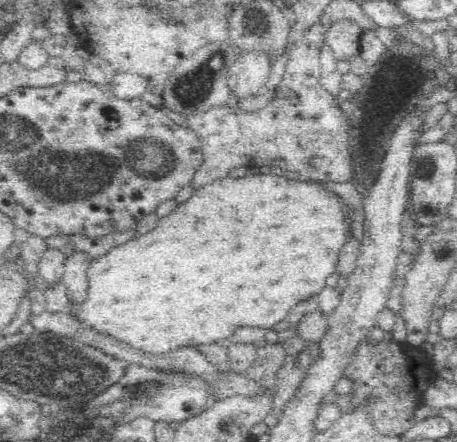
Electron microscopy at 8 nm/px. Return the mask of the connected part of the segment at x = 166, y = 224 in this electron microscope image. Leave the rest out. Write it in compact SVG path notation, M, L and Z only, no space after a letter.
M251 174L251 176L241 176L241 178L217 178L210 183L201 185L197 190L193 190L192 197L179 203L171 212L164 214L157 221L155 228L147 234L138 234L135 238L127 240L122 244L117 244L114 248L103 253L101 256L90 260L85 276L87 288L85 288L85 298L83 300L73 300L73 295L69 296L69 310L73 320L81 328L89 328L95 332L99 338L113 338L133 350L139 350L141 354L147 356L160 357L167 352L173 352L177 348L185 346L199 346L199 344L211 344L221 340L223 336L227 338L229 332L237 330L239 326L263 326L269 328L277 324L287 310L297 304L299 298L315 294L323 288L323 280L327 274L333 270L337 262L337 250L343 242L343 230L345 222L339 212L339 204L333 202L333 198L317 188L317 184L311 182L295 182L283 178L283 174L273 176L273 174Z

